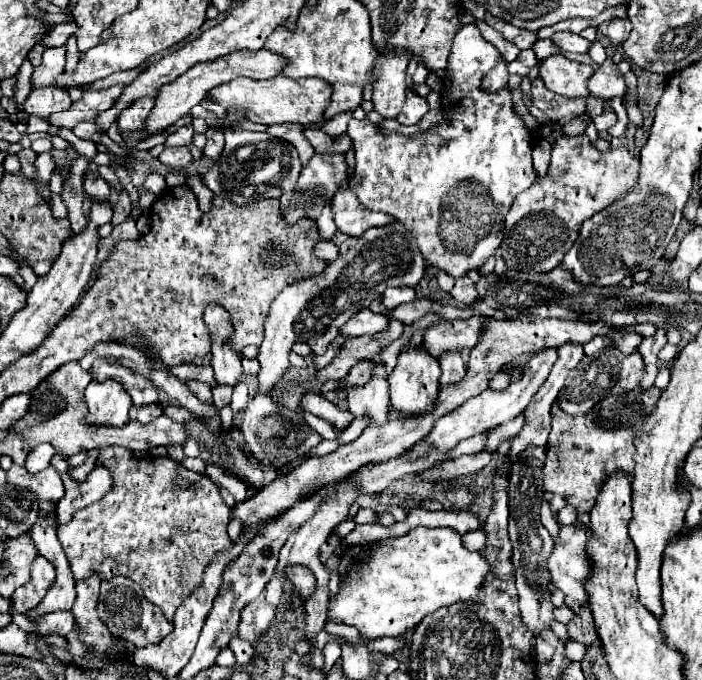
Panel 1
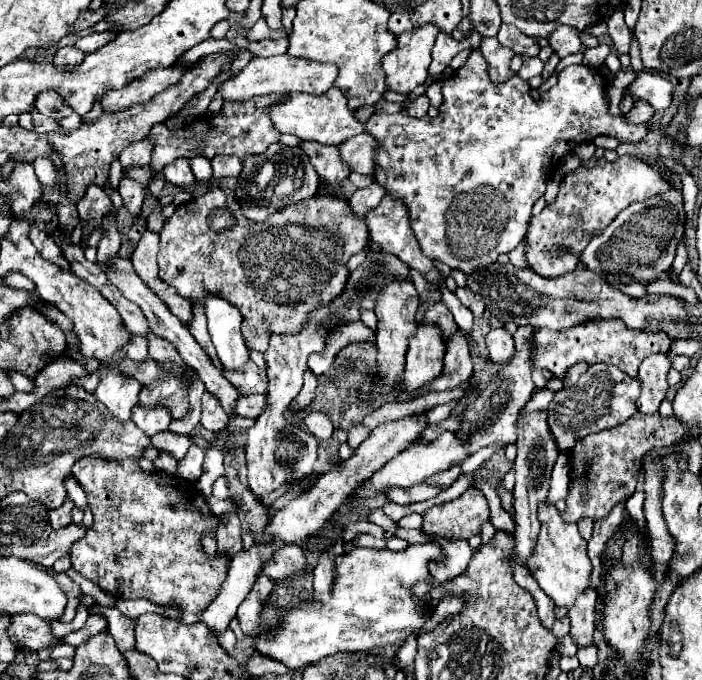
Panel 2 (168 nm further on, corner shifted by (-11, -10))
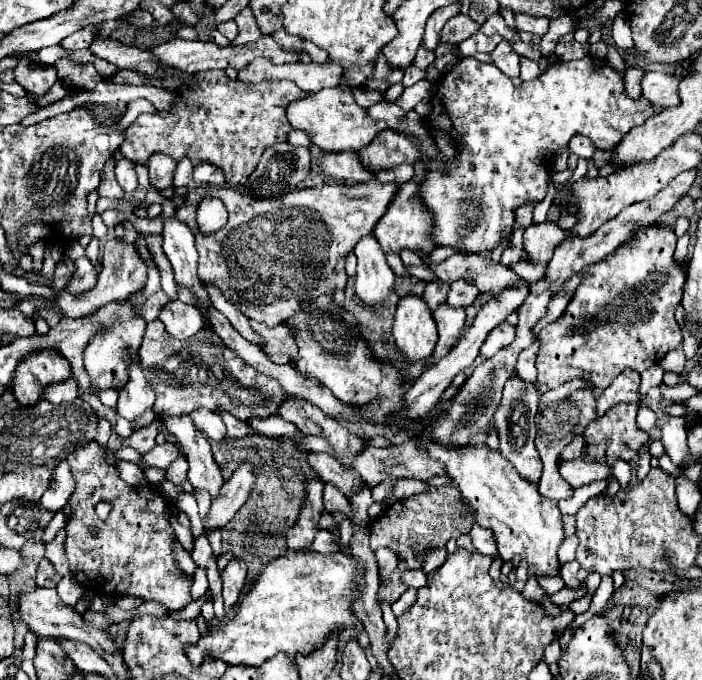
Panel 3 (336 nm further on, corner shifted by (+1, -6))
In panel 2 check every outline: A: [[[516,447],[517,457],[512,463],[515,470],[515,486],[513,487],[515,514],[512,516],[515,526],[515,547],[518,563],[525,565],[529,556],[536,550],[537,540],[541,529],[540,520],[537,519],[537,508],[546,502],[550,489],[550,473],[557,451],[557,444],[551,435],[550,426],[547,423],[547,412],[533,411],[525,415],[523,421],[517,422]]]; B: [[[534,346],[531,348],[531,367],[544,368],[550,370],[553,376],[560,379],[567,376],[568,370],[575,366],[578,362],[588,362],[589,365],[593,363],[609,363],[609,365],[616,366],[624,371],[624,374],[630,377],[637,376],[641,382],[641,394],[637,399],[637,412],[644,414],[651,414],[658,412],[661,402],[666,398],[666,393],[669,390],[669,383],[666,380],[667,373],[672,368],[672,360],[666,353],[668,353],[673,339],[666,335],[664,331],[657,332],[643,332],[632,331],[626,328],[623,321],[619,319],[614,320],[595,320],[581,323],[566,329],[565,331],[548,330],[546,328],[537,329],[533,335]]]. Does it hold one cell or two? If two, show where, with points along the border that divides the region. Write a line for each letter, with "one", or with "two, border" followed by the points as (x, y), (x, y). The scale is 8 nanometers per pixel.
A: one
B: two, border (665, 354), (650, 354), (639, 365), (636, 371), (637, 375)

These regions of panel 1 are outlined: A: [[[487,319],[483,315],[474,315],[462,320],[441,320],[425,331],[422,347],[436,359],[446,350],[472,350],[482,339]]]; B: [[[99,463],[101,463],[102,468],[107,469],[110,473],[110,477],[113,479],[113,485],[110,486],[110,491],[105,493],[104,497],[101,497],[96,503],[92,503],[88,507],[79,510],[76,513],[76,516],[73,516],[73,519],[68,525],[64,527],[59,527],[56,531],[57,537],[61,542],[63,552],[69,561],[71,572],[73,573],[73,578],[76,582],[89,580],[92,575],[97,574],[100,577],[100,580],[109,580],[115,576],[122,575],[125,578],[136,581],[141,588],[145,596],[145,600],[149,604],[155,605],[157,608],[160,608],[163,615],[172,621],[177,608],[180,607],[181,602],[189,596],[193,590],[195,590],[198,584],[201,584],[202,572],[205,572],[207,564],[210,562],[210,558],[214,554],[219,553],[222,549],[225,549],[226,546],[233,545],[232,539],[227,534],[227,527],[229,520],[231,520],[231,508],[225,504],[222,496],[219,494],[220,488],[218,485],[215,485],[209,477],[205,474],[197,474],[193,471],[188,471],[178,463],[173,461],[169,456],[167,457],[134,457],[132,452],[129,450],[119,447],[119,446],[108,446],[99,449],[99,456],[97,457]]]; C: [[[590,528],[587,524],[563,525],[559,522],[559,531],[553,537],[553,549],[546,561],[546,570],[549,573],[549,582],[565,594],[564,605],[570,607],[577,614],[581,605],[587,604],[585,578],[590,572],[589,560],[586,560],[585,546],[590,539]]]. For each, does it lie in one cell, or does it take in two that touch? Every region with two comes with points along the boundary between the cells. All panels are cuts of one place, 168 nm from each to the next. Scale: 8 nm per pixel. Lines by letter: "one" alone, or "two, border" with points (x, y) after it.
A: one
B: one
C: one

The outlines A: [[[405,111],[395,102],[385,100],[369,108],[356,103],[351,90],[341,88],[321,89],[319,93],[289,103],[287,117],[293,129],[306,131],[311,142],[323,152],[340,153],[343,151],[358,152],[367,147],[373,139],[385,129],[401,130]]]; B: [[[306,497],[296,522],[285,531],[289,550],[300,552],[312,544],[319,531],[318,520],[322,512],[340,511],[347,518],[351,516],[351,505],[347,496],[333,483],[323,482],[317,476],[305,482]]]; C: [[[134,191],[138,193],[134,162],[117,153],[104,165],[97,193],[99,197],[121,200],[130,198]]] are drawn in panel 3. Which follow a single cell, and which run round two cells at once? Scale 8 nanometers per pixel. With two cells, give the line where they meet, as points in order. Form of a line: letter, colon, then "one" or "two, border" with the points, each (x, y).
A: two, border (367, 108), (366, 111), (370, 117), (380, 119), (389, 128)
B: two, border (324, 482), (322, 489), (322, 505), (324, 510)
C: two, border (115, 156), (115, 180), (126, 197)

